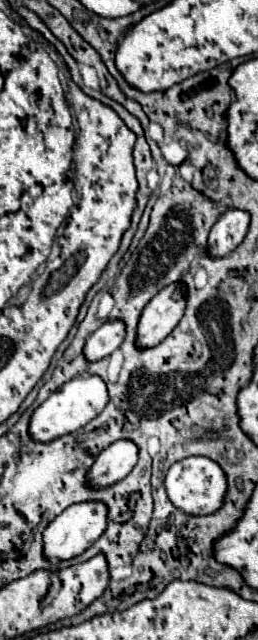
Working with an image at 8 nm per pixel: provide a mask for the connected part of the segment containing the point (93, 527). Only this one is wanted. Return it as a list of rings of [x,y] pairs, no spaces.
[[[85,501],[85,503],[75,503],[71,507],[67,507],[57,519],[53,519],[47,525],[47,529],[43,533],[45,557],[47,559],[71,559],[71,557],[81,555],[107,529],[107,513],[109,513],[109,509],[101,501]]]

